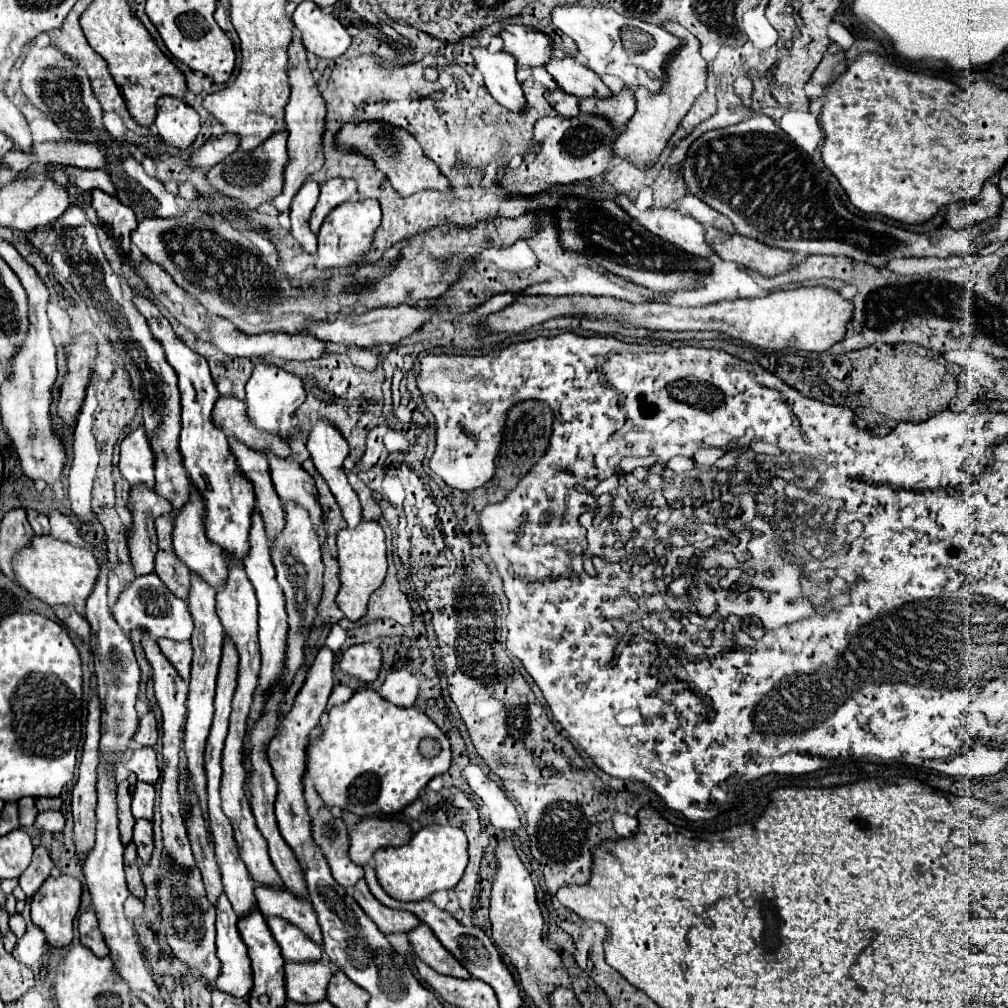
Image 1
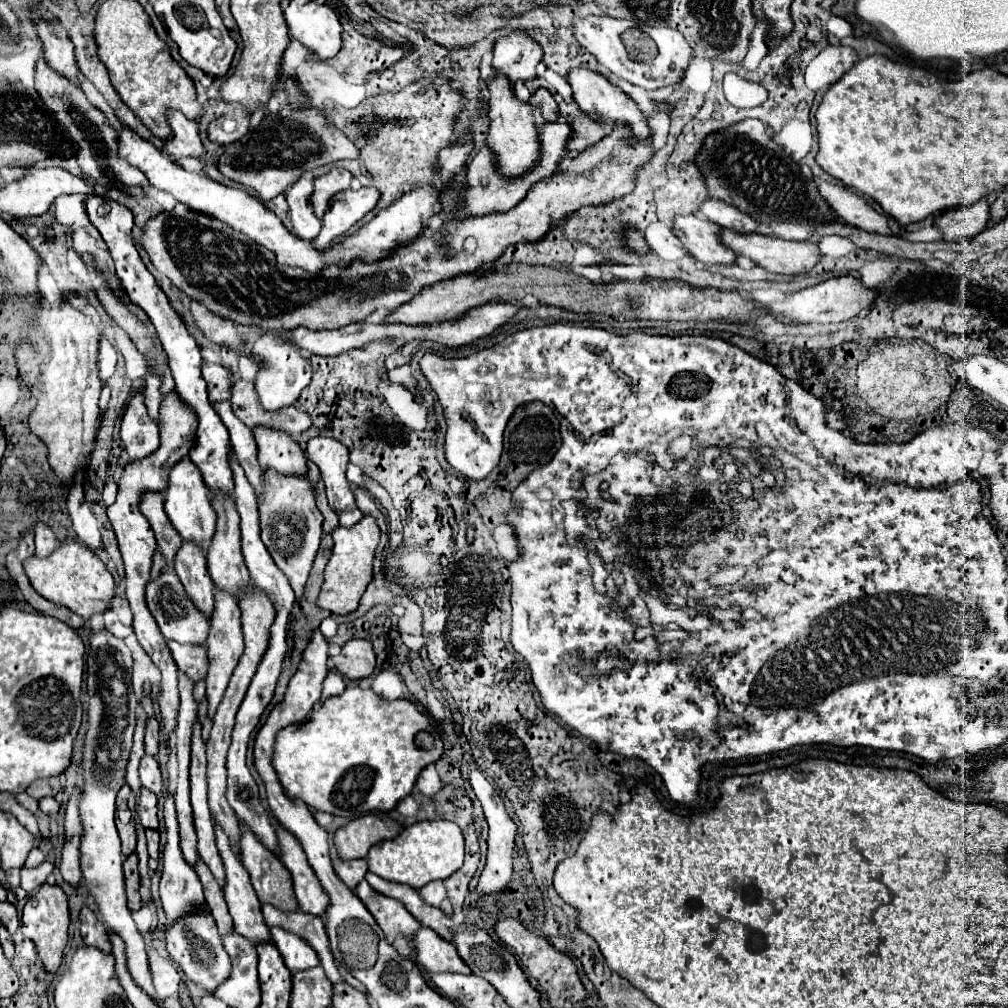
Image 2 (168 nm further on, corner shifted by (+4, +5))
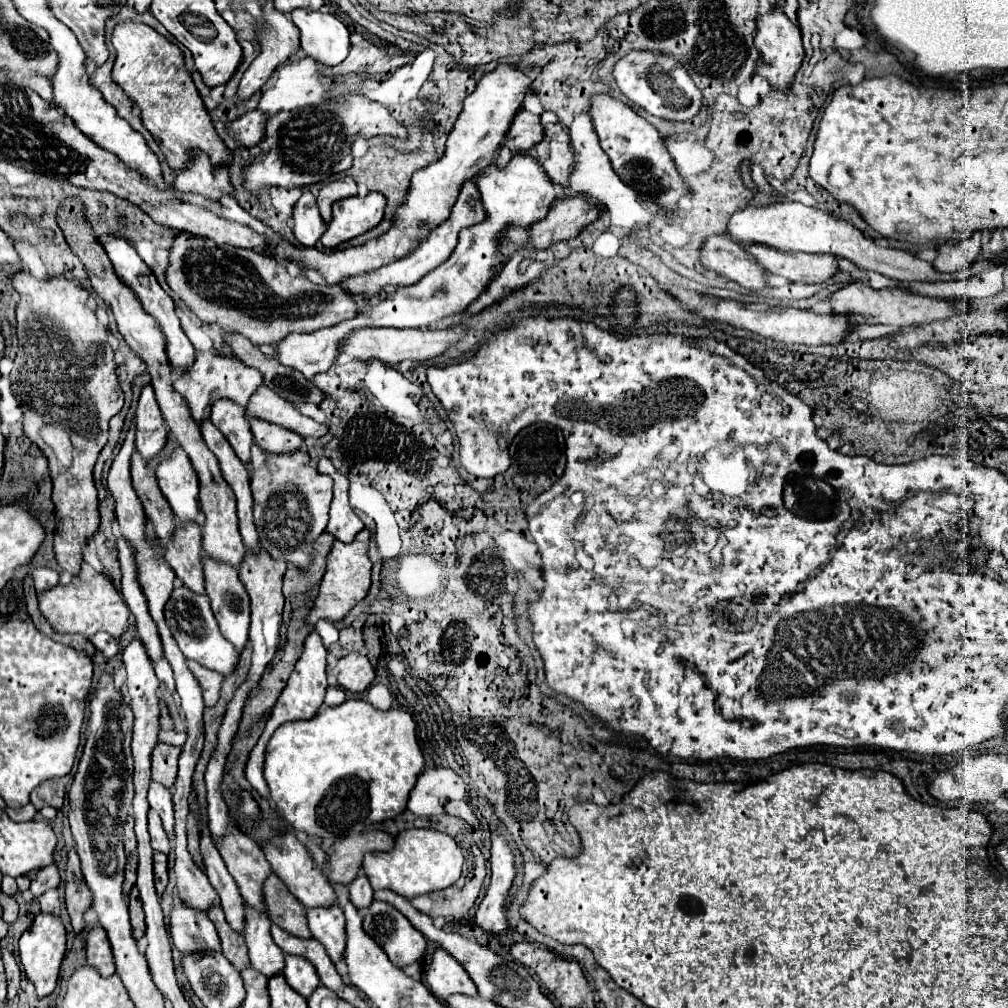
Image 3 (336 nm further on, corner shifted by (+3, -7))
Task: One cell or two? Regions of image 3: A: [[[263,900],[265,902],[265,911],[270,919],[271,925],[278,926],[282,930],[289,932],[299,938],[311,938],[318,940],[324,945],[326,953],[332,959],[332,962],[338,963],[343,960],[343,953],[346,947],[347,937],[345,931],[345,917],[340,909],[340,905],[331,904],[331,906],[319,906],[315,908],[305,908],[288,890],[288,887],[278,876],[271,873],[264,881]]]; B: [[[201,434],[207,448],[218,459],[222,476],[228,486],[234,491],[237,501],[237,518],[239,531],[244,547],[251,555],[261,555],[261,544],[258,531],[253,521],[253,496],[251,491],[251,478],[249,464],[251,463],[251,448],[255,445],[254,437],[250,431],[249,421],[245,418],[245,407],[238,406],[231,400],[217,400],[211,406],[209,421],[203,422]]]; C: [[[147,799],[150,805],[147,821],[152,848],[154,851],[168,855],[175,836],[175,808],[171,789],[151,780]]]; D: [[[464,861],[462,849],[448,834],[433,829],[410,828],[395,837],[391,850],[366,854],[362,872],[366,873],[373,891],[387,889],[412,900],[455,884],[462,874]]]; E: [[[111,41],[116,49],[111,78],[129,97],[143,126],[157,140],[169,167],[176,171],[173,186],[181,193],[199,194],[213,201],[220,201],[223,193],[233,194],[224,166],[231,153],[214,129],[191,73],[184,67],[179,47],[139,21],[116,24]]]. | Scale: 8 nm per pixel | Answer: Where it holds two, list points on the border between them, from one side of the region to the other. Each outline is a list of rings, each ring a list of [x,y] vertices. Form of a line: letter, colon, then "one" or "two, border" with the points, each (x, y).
A: two, border (305, 908), (307, 928), (311, 936)
B: two, border (209, 421), (222, 434), (235, 455), (247, 466)
C: two, border (150, 809), (152, 808), (156, 812), (164, 831), (172, 841)
D: one
E: two, border (223, 166), (214, 165), (201, 149), (194, 148), (188, 154), (184, 166), (176, 171)

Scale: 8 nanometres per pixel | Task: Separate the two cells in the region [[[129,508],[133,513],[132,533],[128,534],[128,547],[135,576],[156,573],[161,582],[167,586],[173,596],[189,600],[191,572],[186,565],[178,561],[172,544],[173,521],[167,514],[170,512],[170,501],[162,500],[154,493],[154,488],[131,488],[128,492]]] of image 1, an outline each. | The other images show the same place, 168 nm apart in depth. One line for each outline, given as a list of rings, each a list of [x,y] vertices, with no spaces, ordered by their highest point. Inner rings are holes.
[[[131,488],[128,492],[129,508],[133,513],[132,533],[128,534],[128,547],[135,576],[154,573],[154,560],[158,551],[155,521],[170,512],[170,501],[162,500],[154,488]]]
[[[168,515],[155,521],[158,551],[154,560],[154,572],[161,582],[167,586],[173,596],[181,600],[189,600],[191,588],[191,572],[186,565],[178,561],[172,544],[173,521]]]

